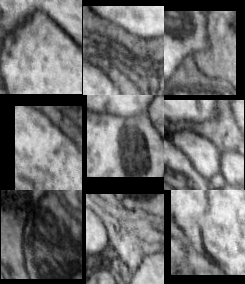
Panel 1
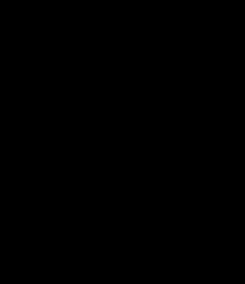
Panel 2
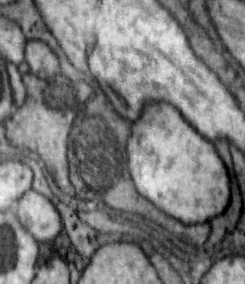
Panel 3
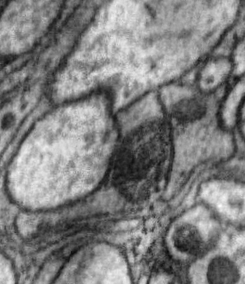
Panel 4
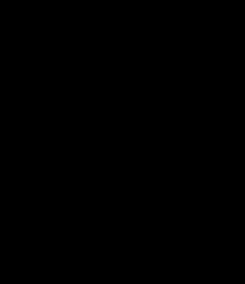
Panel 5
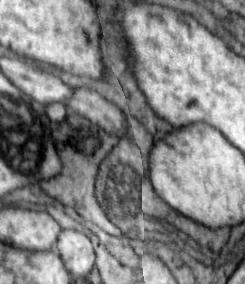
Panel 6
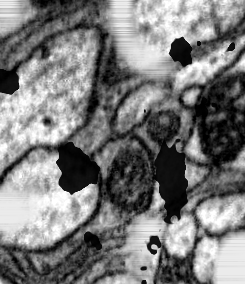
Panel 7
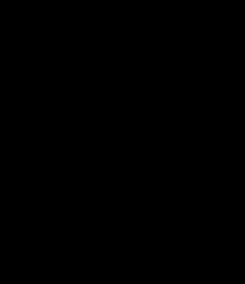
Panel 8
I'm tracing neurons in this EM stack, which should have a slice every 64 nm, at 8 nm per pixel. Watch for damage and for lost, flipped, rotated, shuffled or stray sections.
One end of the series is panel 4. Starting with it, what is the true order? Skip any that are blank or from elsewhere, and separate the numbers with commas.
4, 3, 1, 6, 7

